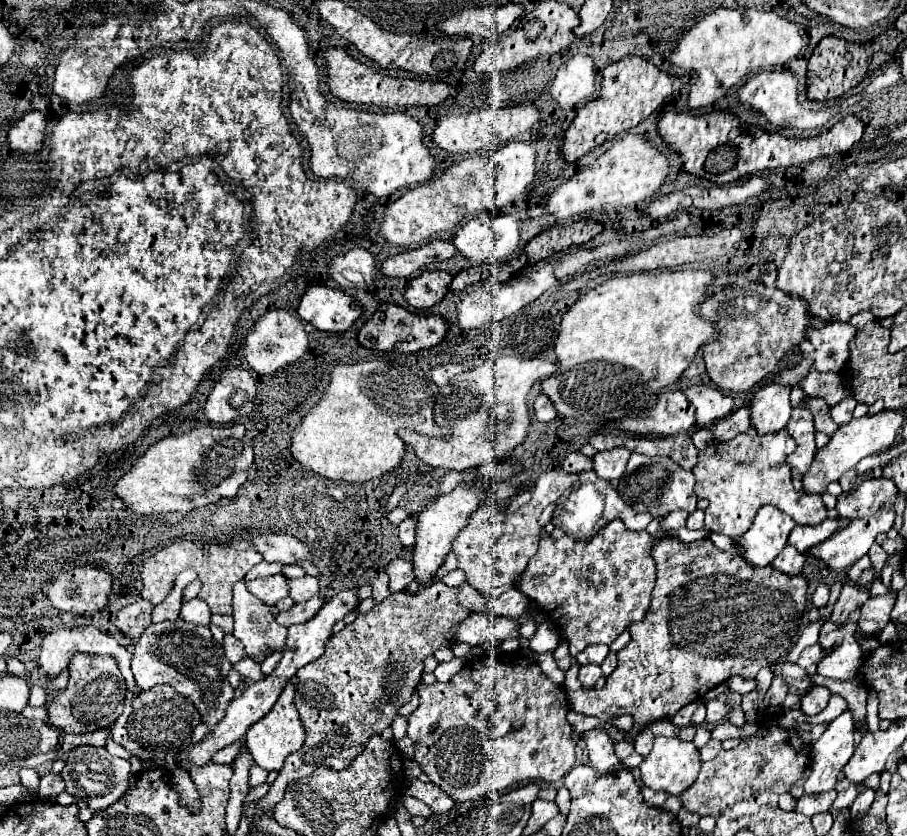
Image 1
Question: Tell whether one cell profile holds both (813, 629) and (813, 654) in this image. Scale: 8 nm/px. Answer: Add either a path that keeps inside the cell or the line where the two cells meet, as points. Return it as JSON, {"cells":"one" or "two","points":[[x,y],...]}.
{"cells":"two","points":[[797,662],[804,649],[807,649],[808,647],[811,647],[812,645],[815,645],[819,642]]}

